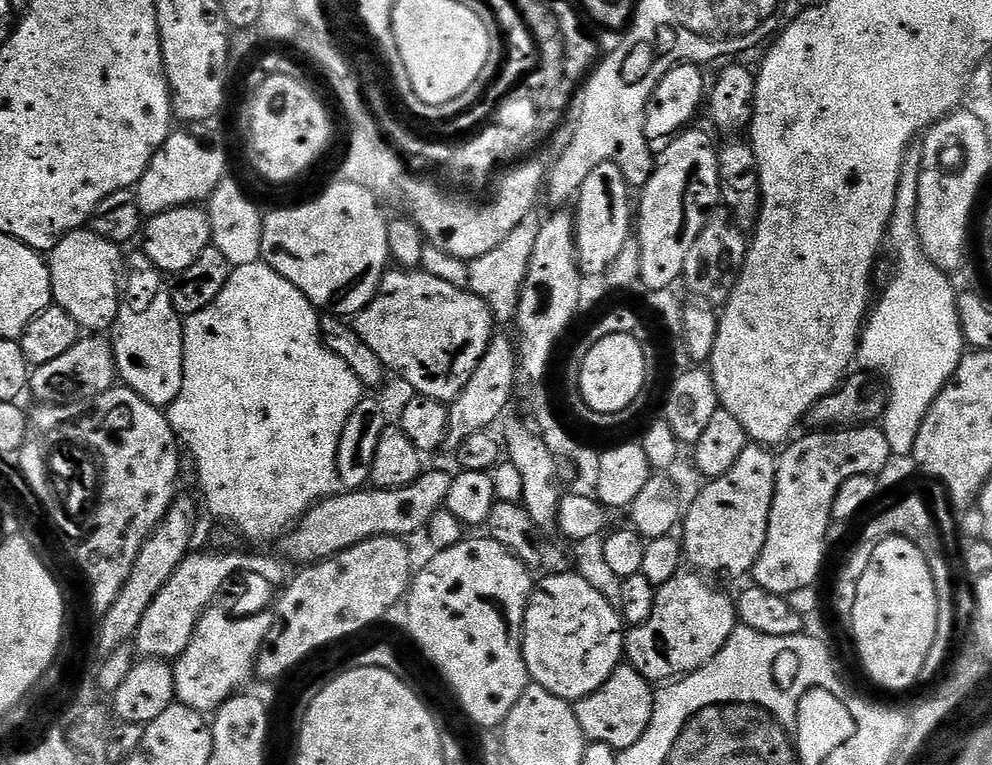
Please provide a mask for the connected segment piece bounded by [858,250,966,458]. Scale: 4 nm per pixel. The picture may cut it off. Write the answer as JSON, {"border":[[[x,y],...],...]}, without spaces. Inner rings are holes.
{"border":[[[919,251],[904,252],[892,285],[884,292],[884,297],[871,309],[870,319],[860,338],[859,363],[869,368],[867,371],[881,372],[888,383],[887,404],[882,417],[882,427],[886,442],[890,442],[893,457],[912,456],[918,430],[938,394],[947,386],[948,380],[958,370],[960,359],[966,355],[964,331],[960,329],[958,292],[952,289],[949,273],[944,272],[934,262],[930,262]]]}

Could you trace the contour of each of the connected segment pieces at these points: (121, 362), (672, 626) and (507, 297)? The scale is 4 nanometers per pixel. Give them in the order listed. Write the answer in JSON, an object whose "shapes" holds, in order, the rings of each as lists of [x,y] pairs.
{"shapes":[[[[147,271],[136,272],[129,280],[127,277],[116,322],[110,329],[110,343],[123,387],[134,390],[150,406],[167,410],[182,390],[184,325],[174,310],[169,281],[159,271]]],[[[682,570],[670,578],[670,582],[656,588],[654,610],[644,624],[635,625],[627,633],[624,642],[627,663],[637,668],[649,682],[671,682],[683,678],[690,672],[697,672],[704,664],[711,662],[724,649],[724,643],[732,637],[738,627],[738,617],[733,597],[724,592],[715,592],[703,575],[692,570]]],[[[533,210],[530,214],[526,214],[522,222],[510,232],[505,242],[483,255],[482,258],[469,263],[469,282],[467,281],[469,291],[489,304],[493,319],[499,325],[500,323],[509,325],[515,319],[517,302],[520,301],[520,288],[525,282],[529,258],[534,250],[535,239],[538,238],[541,219],[539,211]]]]}

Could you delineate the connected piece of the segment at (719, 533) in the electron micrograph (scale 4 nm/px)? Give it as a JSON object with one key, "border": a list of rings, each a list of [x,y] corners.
{"border":[[[750,442],[738,461],[716,480],[707,481],[692,504],[687,505],[680,530],[680,541],[684,547],[687,563],[697,571],[711,576],[720,574],[724,578],[740,578],[751,573],[758,554],[765,545],[766,530],[769,528],[770,510],[773,506],[774,490],[777,482],[777,457],[765,445]]]}

